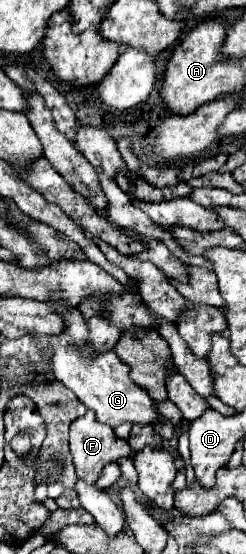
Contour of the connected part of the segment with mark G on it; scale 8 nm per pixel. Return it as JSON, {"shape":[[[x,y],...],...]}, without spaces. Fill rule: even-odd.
{"shape":[[[62,304],[56,306],[56,310],[60,312],[60,316],[64,316],[66,330],[60,336],[36,336],[38,346],[42,350],[46,348],[54,350],[54,356],[50,360],[54,378],[62,382],[66,388],[70,388],[78,396],[78,400],[86,404],[90,410],[94,410],[98,420],[102,424],[108,424],[110,428],[116,428],[124,422],[138,424],[138,426],[164,424],[162,414],[156,412],[156,402],[148,396],[146,388],[132,382],[132,378],[128,376],[130,366],[124,364],[116,356],[116,352],[106,352],[104,356],[94,356],[94,358],[86,358],[80,352],[80,348],[84,348],[84,340],[88,332],[86,320],[82,318],[82,314],[76,308],[62,308]],[[72,342],[76,342],[76,346],[72,346]]]}

